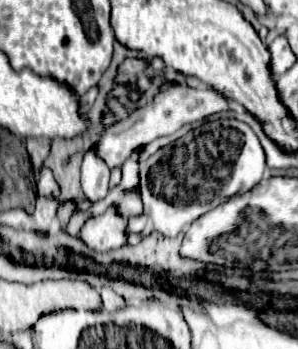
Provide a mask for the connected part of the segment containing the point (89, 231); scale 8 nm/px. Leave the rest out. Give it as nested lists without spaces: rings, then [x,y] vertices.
[[[109,207],[103,215],[91,217],[79,231],[79,237],[99,253],[119,249],[125,245],[127,219],[117,215],[115,207]]]

